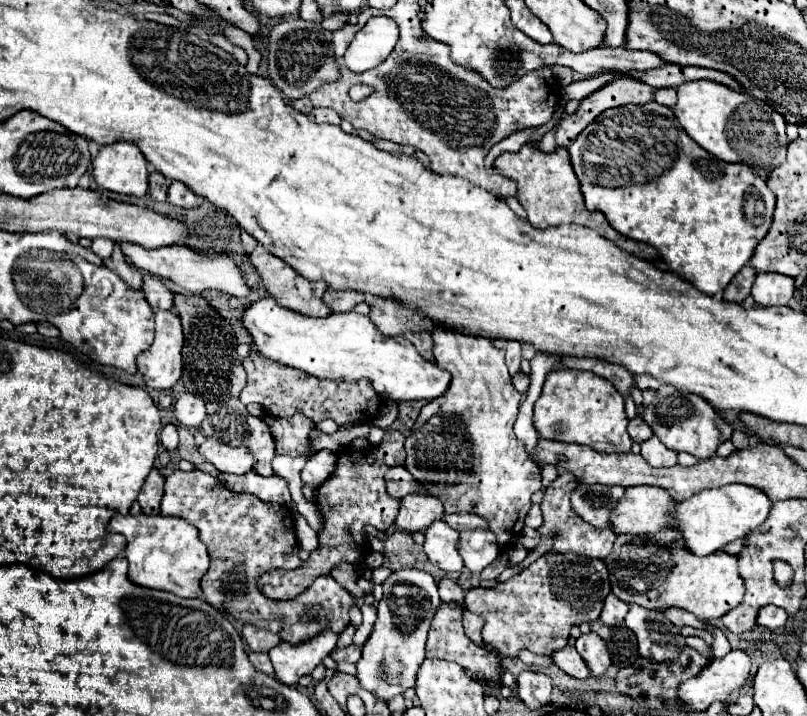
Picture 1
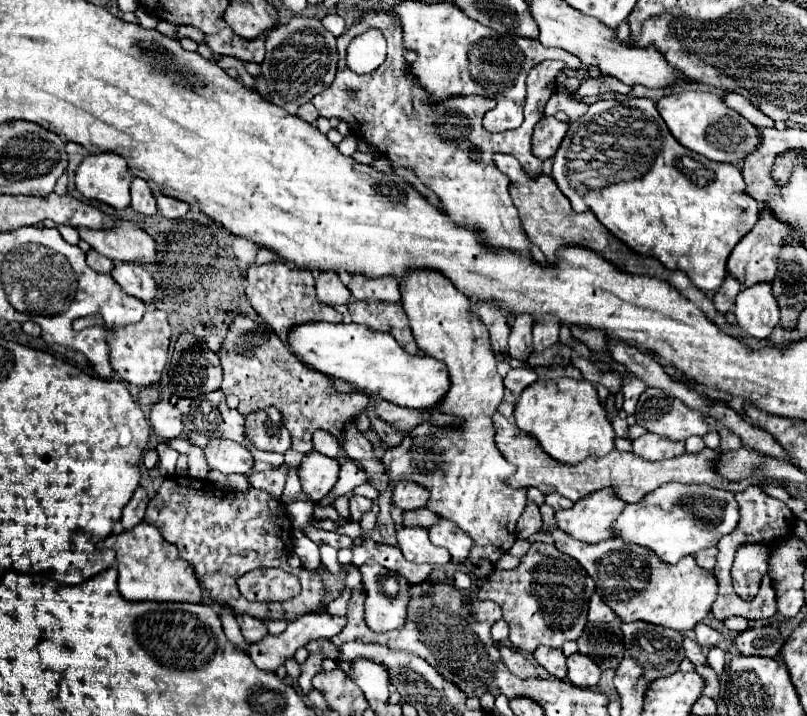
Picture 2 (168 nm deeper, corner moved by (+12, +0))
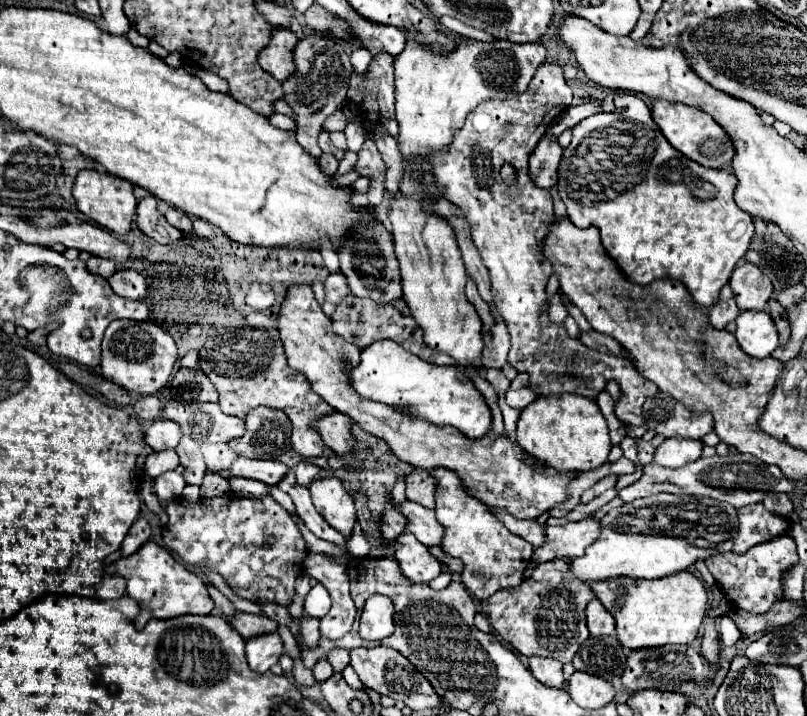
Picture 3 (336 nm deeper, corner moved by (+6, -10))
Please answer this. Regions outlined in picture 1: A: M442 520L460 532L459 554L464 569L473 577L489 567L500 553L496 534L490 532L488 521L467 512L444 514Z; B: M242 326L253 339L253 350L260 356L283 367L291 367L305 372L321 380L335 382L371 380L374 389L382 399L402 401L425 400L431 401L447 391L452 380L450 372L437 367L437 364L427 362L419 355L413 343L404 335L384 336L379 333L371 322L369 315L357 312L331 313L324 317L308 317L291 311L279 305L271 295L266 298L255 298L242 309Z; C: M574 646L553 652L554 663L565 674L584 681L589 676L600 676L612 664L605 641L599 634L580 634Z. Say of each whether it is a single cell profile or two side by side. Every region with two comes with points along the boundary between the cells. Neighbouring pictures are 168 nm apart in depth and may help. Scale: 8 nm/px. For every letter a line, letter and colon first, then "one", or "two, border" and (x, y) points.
A: two, border (489, 530), (480, 528), (467, 529), (460, 533)
B: one
C: two, border (574, 645), (583, 660), (591, 674)

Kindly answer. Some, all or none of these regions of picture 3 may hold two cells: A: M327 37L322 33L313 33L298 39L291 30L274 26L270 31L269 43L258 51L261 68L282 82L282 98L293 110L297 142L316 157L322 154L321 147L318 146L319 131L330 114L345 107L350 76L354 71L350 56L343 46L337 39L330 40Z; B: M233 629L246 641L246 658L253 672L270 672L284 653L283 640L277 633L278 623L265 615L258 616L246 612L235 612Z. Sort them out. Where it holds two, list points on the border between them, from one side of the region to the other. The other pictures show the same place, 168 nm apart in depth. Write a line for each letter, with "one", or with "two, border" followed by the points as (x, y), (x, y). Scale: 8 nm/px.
A: two, border (298, 39), (291, 52), (294, 69), (282, 83)
B: two, border (276, 633), (262, 633), (246, 641)

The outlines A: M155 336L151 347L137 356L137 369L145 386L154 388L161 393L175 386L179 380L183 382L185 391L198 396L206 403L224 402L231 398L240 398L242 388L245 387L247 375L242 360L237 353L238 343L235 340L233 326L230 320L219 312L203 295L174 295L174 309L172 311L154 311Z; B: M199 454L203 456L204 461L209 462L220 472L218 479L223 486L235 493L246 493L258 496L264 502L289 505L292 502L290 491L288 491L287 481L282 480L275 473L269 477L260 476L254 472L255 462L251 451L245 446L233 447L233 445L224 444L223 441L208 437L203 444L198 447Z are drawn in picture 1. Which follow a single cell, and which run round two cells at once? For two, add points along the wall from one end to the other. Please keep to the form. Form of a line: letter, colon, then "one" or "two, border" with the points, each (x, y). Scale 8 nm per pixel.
A: two, border (173, 309), (180, 321), (183, 335), (181, 379)
B: two, border (253, 471), (249, 470), (240, 474), (231, 472), (220, 473)

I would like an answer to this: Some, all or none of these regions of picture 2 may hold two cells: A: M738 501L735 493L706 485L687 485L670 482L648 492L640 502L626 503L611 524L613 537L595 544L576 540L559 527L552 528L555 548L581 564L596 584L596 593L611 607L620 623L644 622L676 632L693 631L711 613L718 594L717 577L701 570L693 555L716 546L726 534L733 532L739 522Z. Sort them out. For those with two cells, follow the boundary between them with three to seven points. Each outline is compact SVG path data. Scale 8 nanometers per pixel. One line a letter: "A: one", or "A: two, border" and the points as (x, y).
A: two, border (613, 537), (645, 547), (658, 559), (671, 564), (676, 563), (683, 556), (692, 555)

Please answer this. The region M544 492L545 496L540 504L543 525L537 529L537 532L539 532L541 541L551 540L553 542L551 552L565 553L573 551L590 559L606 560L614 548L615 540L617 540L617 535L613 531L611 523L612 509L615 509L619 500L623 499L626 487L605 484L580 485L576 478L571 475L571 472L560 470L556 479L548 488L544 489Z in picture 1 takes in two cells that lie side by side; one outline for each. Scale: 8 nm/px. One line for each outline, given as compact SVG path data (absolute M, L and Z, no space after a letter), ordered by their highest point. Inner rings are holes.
M560 470L556 479L544 489L545 496L540 504L543 525L537 529L537 532L539 532L541 541L551 540L553 542L552 553L573 551L590 559L606 560L614 548L617 535L613 530L595 528L576 515L572 508L571 495L579 488L579 485L580 483L571 475L571 472Z
M583 484L571 495L576 515L595 528L613 530L612 509L623 499L626 487L605 484Z

